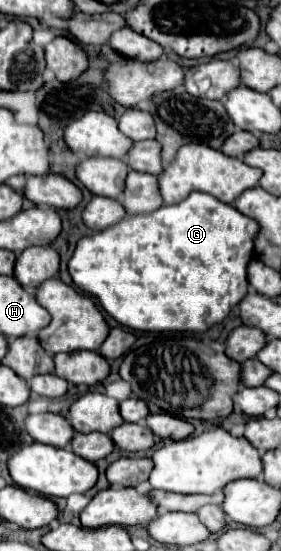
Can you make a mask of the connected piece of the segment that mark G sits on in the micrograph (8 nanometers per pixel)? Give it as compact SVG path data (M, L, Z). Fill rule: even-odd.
M192 192L186 200L182 200L180 204L172 204L172 206L162 206L150 214L138 214L138 216L128 216L122 222L96 232L92 236L84 236L76 250L74 256L68 262L68 272L74 280L74 284L84 290L86 294L92 294L100 306L114 318L118 320L122 326L128 326L132 330L140 330L140 332L206 332L208 328L222 324L224 318L230 314L230 310L248 294L248 278L246 278L246 268L250 264L250 260L254 258L254 240L258 234L260 226L258 222L254 222L252 218L246 218L244 214L240 214L234 206L220 202L214 196L208 196L204 192Z

